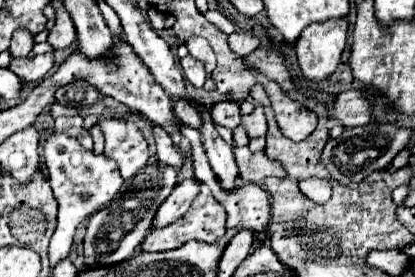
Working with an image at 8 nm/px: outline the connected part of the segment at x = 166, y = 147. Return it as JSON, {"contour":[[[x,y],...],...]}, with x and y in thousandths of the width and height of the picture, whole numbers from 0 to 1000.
{"contour":[[[366,462],[366,484],[371,484],[371,505],[376,505],[376,527],[381,527],[381,570],[390,592],[405,592],[414,606],[434,606],[439,592],[439,563],[434,563],[434,542],[414,520],[410,491],[400,477],[390,477],[390,462]]]}

